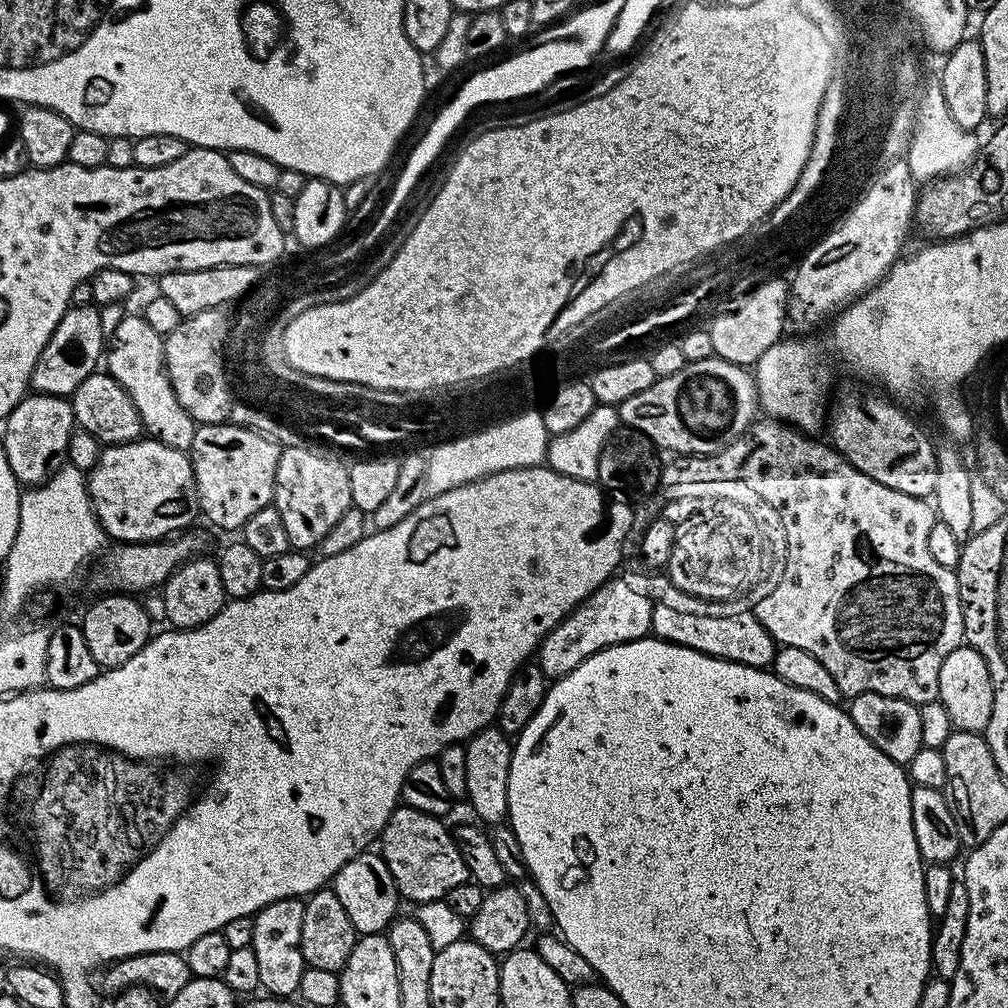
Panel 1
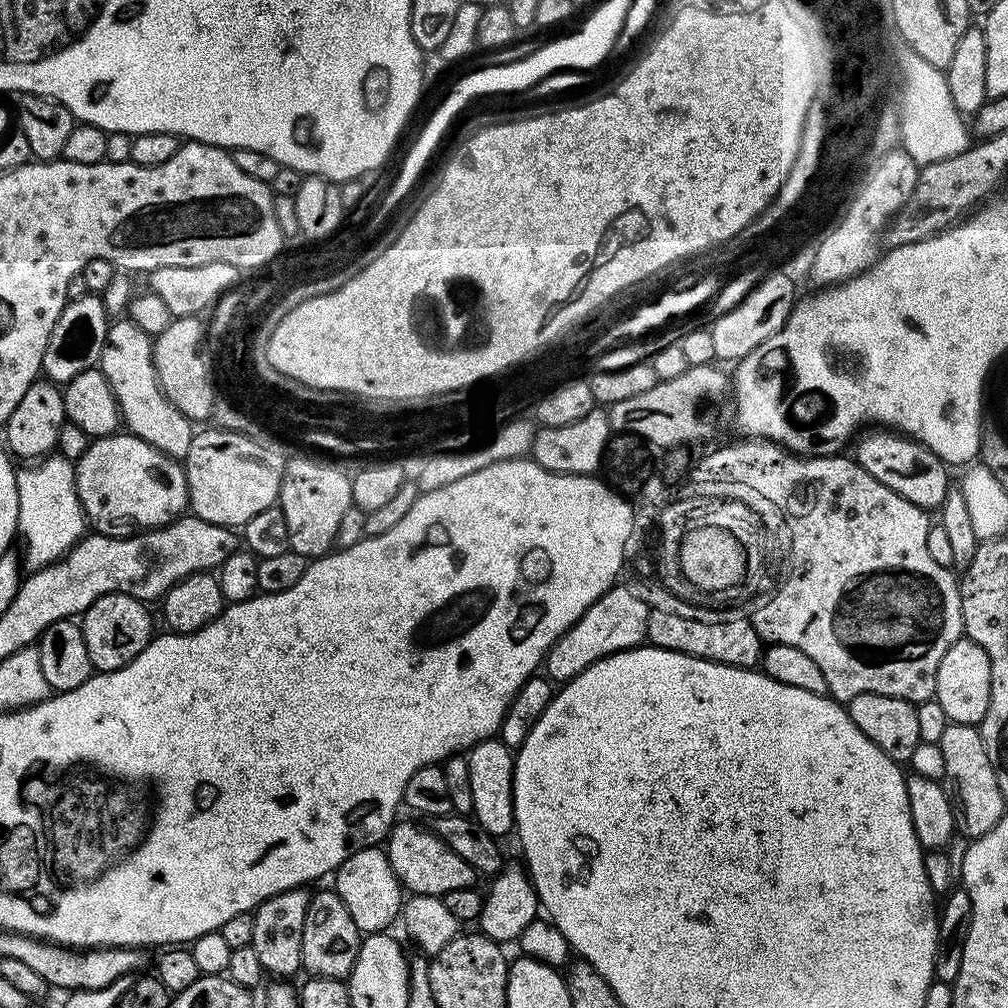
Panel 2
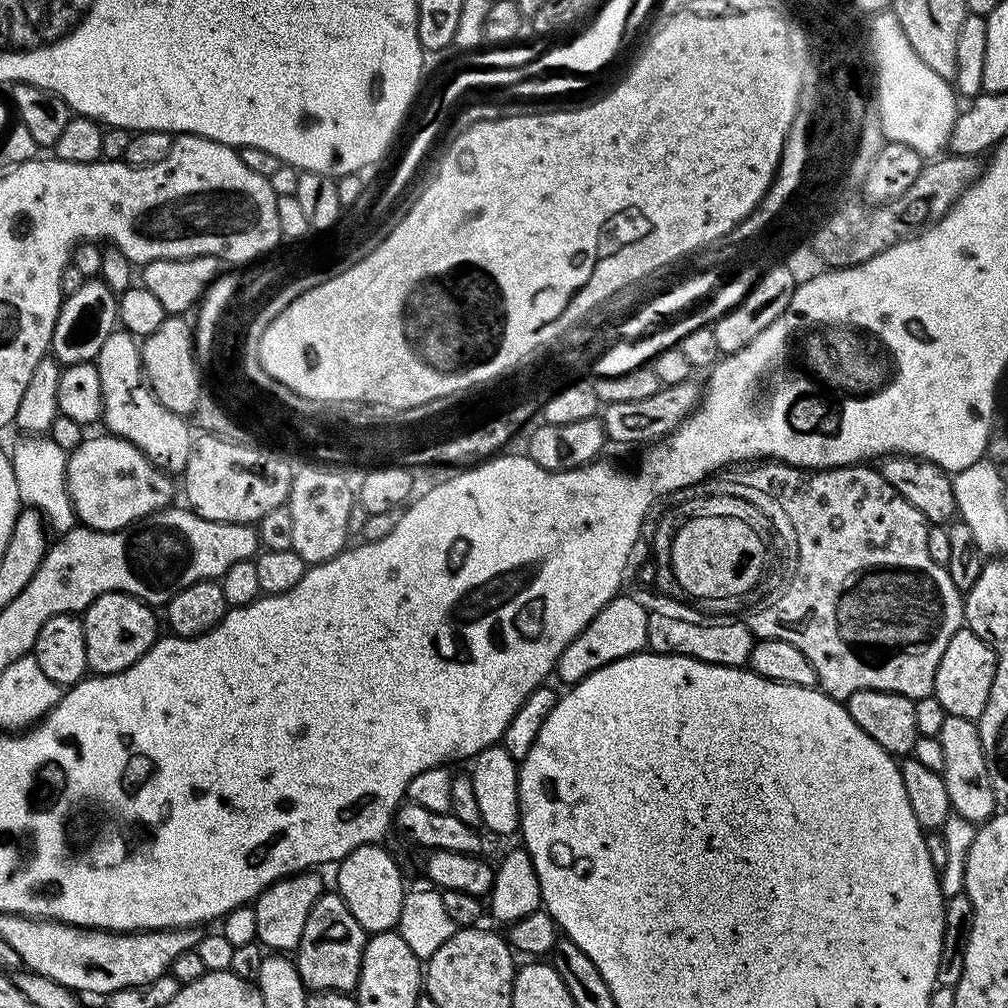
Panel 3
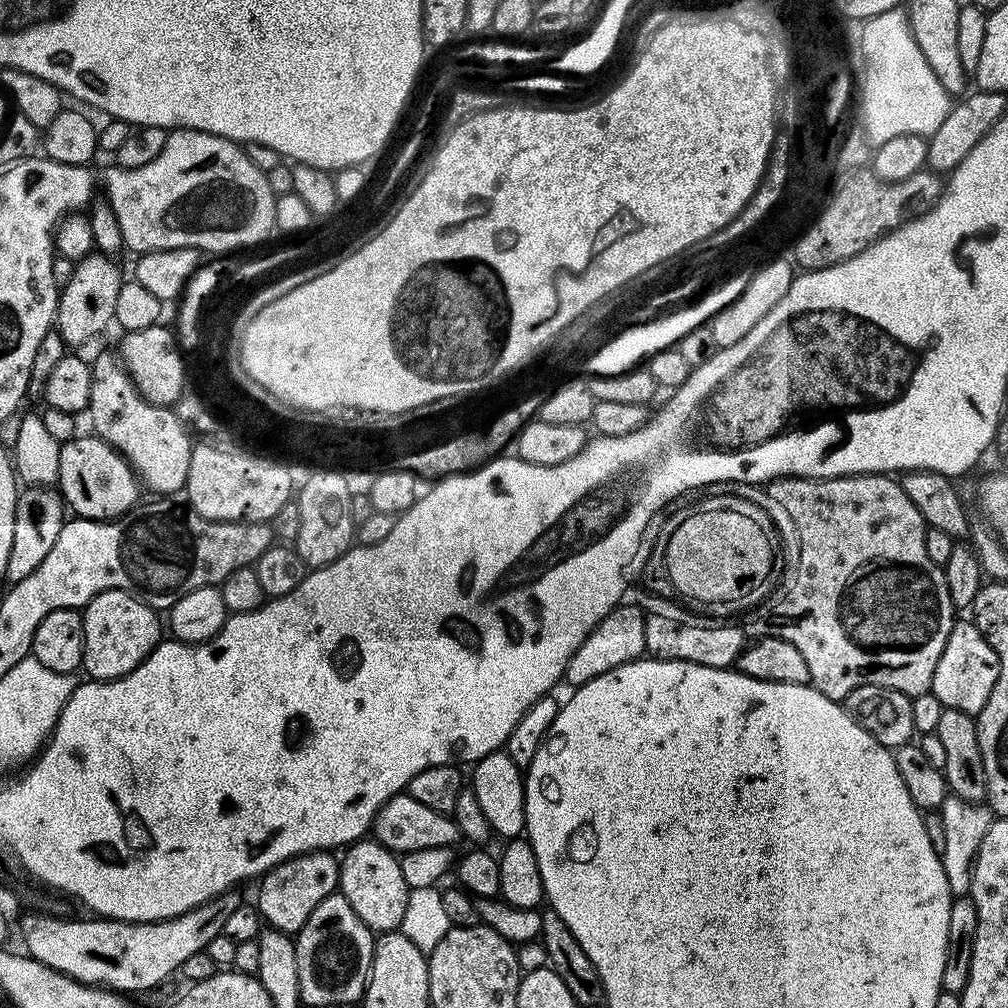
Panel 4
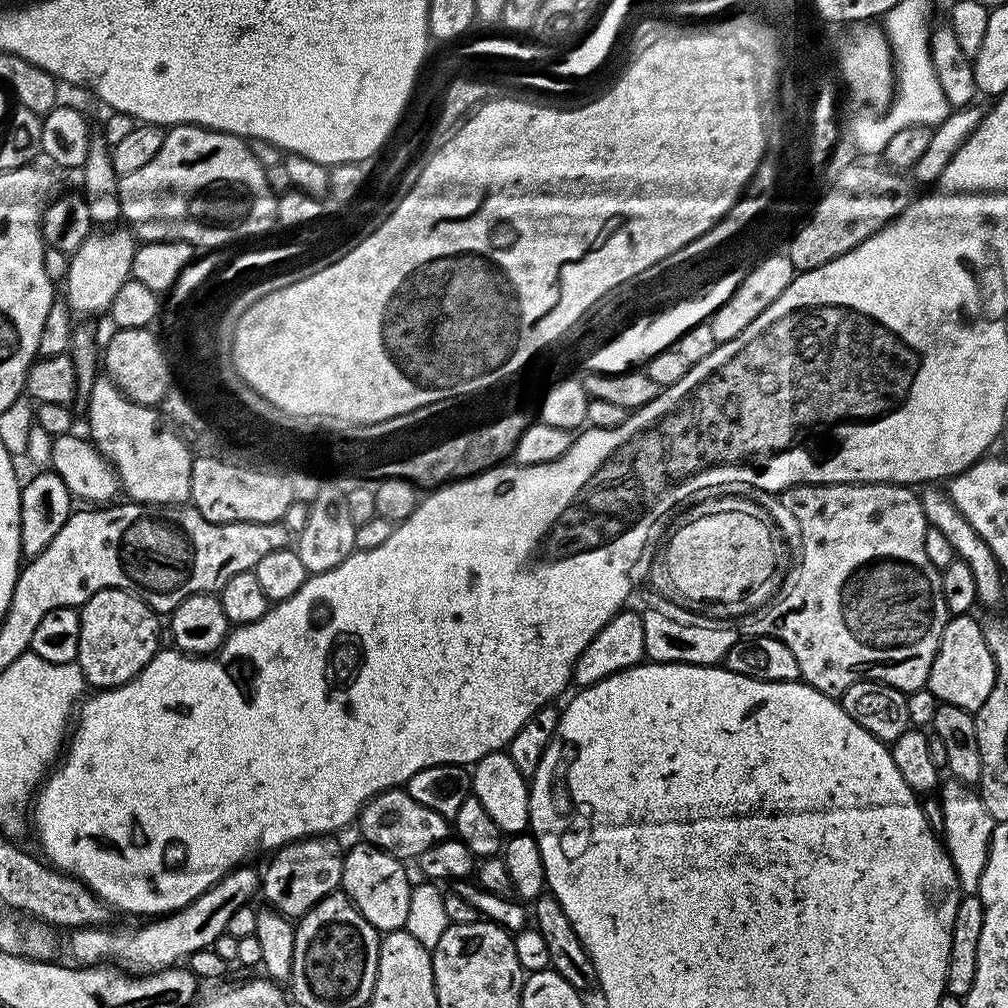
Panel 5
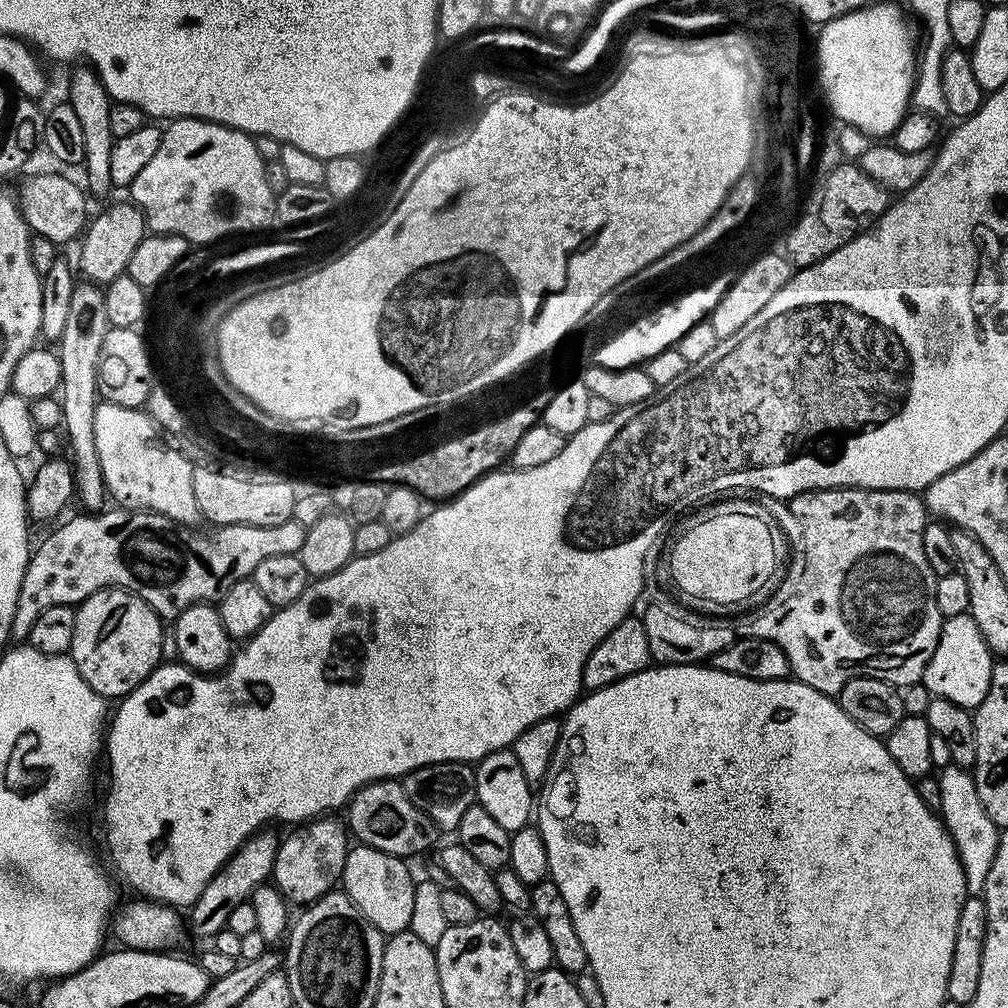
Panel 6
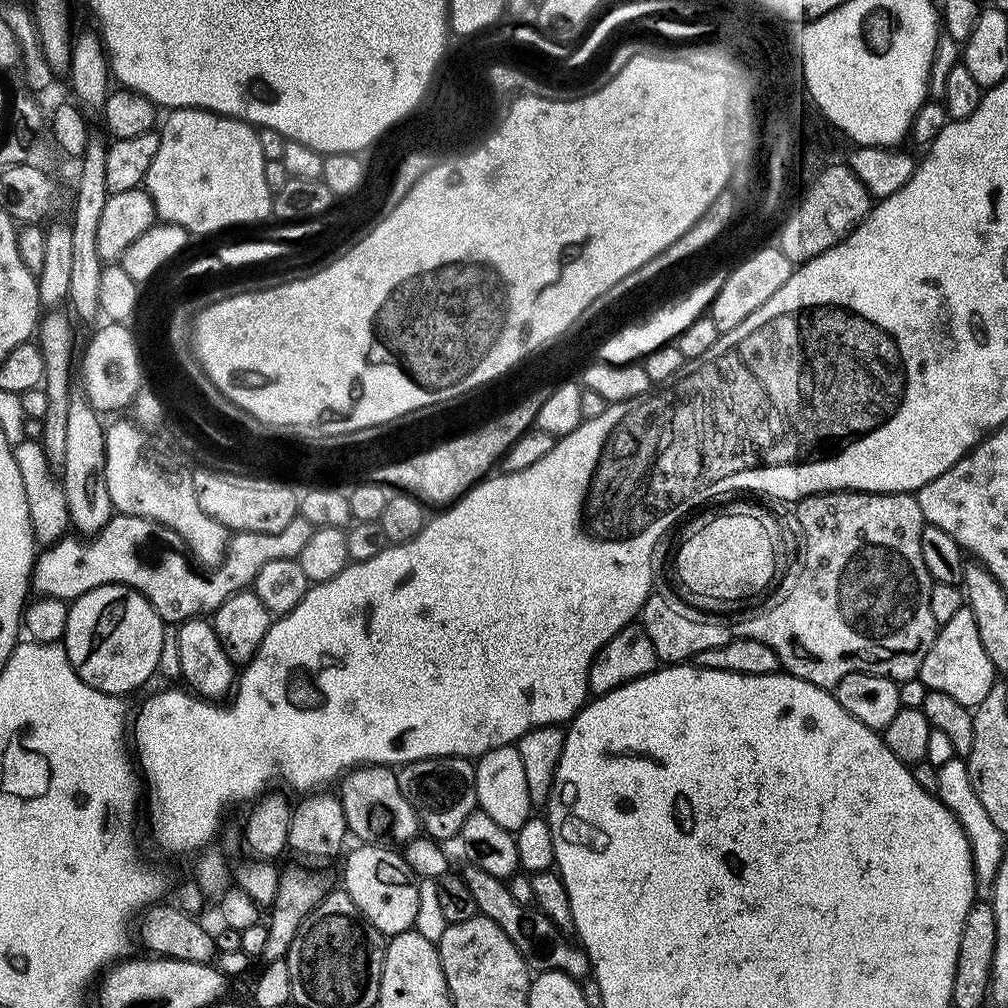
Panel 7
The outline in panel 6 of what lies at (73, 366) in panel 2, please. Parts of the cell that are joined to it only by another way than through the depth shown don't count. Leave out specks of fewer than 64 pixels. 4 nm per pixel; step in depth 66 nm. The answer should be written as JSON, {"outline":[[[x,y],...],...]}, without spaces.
{"outline":[[[131,202],[112,204],[100,213],[91,217],[90,223],[82,233],[80,244],[80,268],[78,272],[85,281],[97,286],[107,286],[128,271],[130,258],[134,258],[134,250],[144,240],[146,225],[144,215]]]}

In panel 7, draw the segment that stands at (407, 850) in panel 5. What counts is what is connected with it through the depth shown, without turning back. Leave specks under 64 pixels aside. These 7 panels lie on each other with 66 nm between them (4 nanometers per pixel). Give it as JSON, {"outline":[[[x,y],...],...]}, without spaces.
{"outline":[[[365,765],[353,769],[339,781],[338,795],[348,831],[361,843],[402,846],[415,839],[421,831],[414,808],[406,801],[398,786],[396,772],[387,765]]]}

